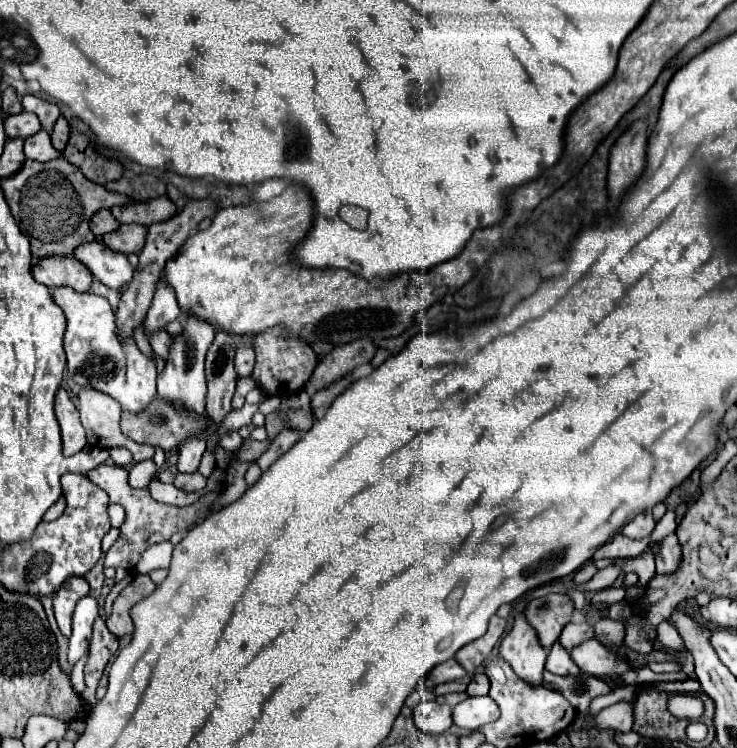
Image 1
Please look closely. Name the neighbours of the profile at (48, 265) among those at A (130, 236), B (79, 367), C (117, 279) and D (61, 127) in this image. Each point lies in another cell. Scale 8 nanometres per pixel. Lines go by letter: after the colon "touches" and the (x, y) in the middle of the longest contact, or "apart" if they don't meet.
A: apart
B: touches (71, 287)
C: touches (84, 265)
D: apart

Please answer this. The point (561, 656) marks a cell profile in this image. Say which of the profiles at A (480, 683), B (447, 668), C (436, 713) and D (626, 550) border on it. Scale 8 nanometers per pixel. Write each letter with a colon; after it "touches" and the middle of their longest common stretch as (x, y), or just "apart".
A: apart
B: apart
C: apart
D: apart

